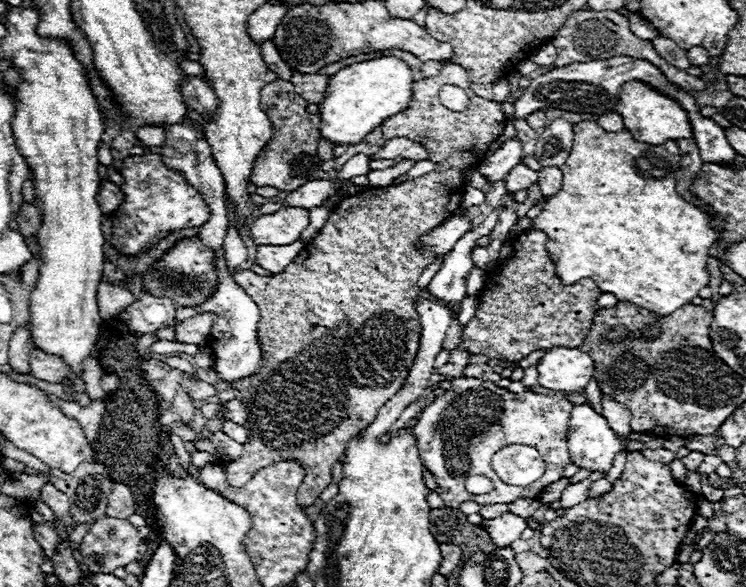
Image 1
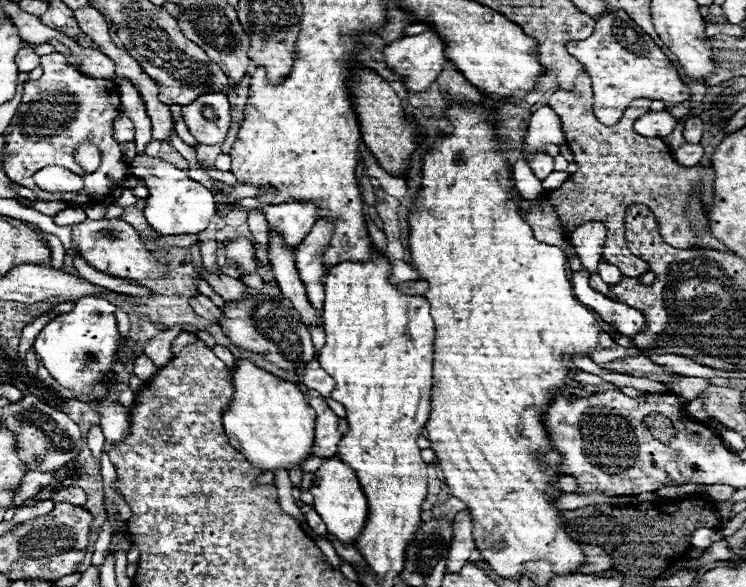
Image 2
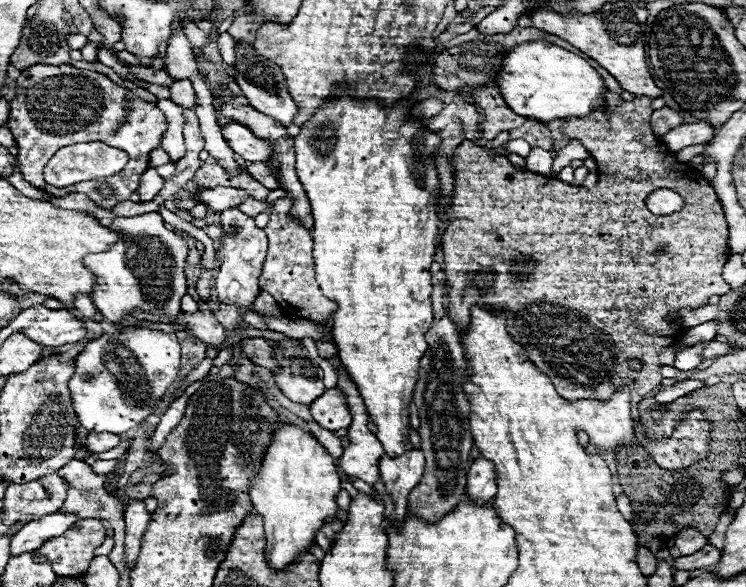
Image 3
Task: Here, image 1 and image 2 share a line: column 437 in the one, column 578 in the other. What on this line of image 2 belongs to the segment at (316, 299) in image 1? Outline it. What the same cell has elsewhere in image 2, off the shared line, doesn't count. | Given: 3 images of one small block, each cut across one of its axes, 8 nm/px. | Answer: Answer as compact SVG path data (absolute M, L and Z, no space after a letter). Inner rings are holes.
M580 74L576 78L574 90L556 90L550 96L548 104L562 120L562 130L572 152L584 152L584 170L570 174L560 188L546 192L544 198L532 200L530 210L522 210L522 216L532 226L536 240L562 248L570 258L576 256L576 250L568 240L570 232L590 220L598 220L608 228L604 260L608 264L618 266L622 274L638 278L648 272L648 264L644 264L642 260L634 260L634 256L626 248L624 218L628 206L644 204L655 215L660 234L666 243L682 249L692 249L696 246L696 230L686 216L686 208L692 192L696 192L704 214L712 208L714 170L698 166L680 166L662 140L648 140L634 132L634 120L650 112L650 100L634 100L626 108L622 124L604 126L592 112L590 78L586 74Z

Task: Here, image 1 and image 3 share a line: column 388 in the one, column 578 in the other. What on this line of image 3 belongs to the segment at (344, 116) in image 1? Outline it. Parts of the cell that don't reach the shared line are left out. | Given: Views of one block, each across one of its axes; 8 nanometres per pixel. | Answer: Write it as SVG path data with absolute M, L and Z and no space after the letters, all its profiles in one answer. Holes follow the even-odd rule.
M524 42L506 50L496 82L502 98L516 114L540 122L588 116L606 104L602 96L606 86L600 74L584 58L548 42Z

